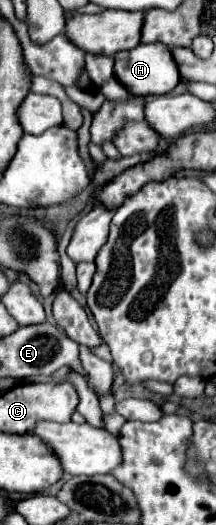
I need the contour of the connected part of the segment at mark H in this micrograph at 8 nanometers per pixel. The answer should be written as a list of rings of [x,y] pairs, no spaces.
[[[161,42],[139,44],[137,48],[129,52],[117,52],[115,54],[115,76],[131,94],[139,94],[139,96],[167,94],[181,82],[181,74],[177,70],[177,62],[171,54],[171,48],[167,48]]]

